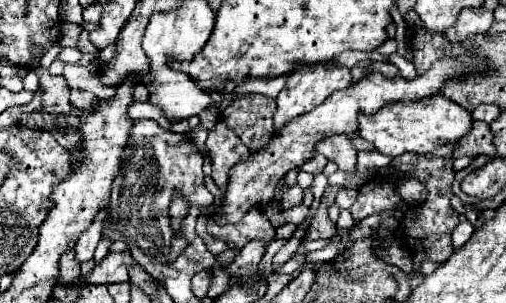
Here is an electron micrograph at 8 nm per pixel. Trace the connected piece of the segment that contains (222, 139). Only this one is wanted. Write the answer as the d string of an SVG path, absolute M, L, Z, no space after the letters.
M219 120L207 138L207 150L209 156L213 160L213 180L219 186L221 194L225 192L227 186L227 178L229 178L229 170L249 158L249 148L245 148L245 144L237 138L237 134L233 134L233 130L229 130L227 126L223 126L223 122Z

